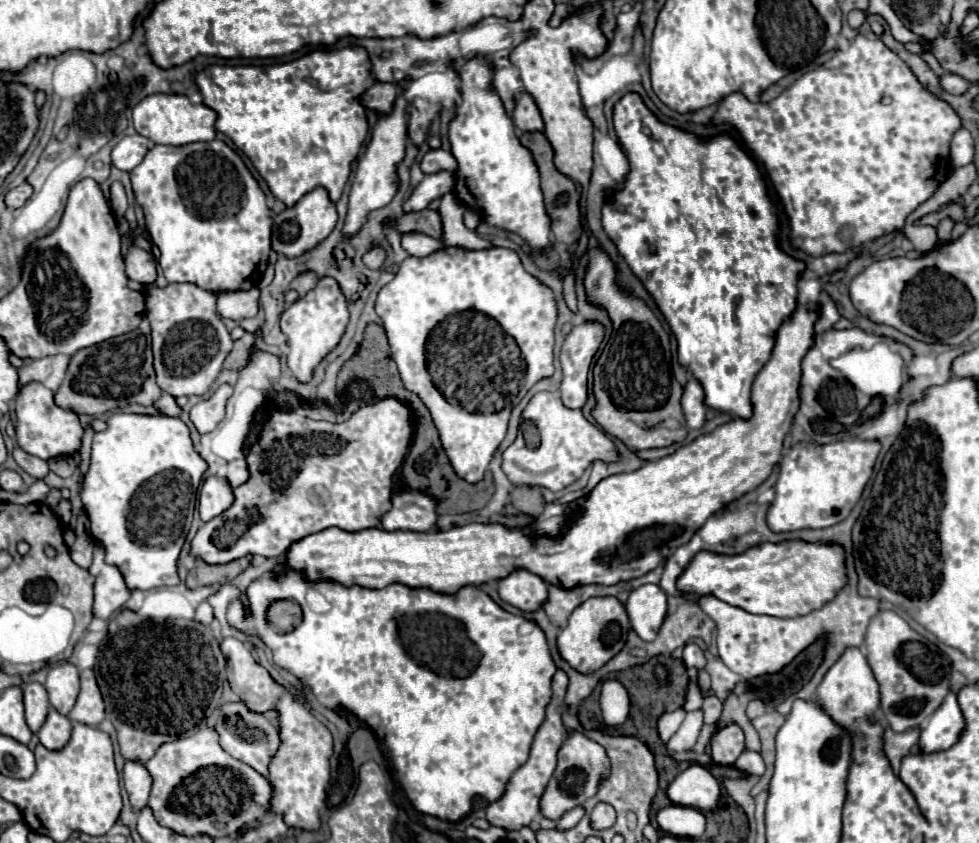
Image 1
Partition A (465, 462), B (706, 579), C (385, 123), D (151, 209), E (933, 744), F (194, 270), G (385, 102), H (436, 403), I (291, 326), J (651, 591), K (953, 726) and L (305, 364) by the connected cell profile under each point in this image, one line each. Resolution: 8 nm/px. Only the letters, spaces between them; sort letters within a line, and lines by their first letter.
A H
B
C
D F
E K
G
I L
J

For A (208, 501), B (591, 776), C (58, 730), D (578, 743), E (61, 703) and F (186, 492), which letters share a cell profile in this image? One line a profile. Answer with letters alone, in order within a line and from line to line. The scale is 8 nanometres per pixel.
A
B D
C
E
F

